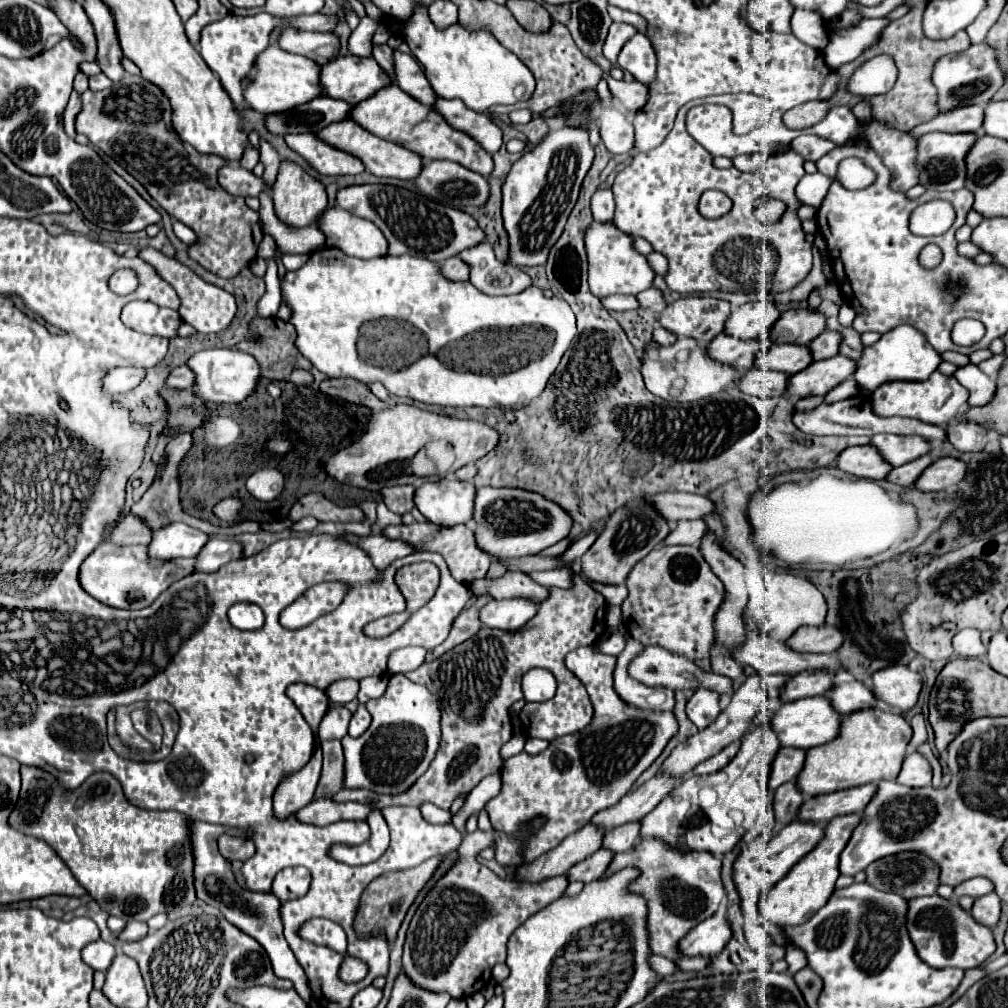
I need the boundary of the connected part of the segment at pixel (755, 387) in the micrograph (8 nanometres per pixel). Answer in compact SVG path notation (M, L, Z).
M753 368L741 376L737 386L745 394L753 394L759 398L773 398L773 396L783 396L787 392L789 378L791 378L791 374L787 374L787 372Z

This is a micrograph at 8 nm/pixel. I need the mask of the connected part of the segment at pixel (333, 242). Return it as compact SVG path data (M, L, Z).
M327 208L315 226L325 234L329 248L339 248L347 256L369 260L387 254L387 240L375 224L343 208Z

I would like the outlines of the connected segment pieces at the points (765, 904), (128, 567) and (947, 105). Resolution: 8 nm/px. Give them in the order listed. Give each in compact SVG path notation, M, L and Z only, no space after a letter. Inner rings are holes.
M845 814L833 818L825 826L825 838L819 842L819 846L809 852L801 862L797 862L789 874L779 880L765 896L765 900L759 902L759 916L763 924L773 926L797 926L809 920L823 904L827 904L829 896L835 890L835 880L839 878L839 854L847 846L853 828L861 822L861 814Z
M103 542L81 566L79 582L93 598L99 602L123 608L123 610L141 610L153 604L161 592L165 592L177 578L193 574L193 562L187 566L173 566L171 562L155 562L147 554L147 546L135 544L135 546L117 546L113 542ZM181 570L181 576L179 576ZM131 596L137 596L137 600L131 600Z
M973 44L961 54L943 56L933 70L933 84L939 90L939 110L953 110L957 106L969 104L987 104L991 98L959 98L959 96L993 96L1005 80L1001 66L997 64L997 52L987 44ZM957 96L957 98L951 98Z

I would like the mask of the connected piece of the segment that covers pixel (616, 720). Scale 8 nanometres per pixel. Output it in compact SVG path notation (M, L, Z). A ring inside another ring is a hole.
M597 644L581 646L573 652L569 652L565 656L565 666L585 684L589 696L593 696L593 702L597 702L597 712L595 712L591 724L587 728L583 728L581 732L555 738L553 742L549 742L547 750L543 750L537 756L521 752L517 756L511 756L503 766L503 790L499 796L489 800L485 806L493 828L511 836L513 832L529 830L531 820L535 820L539 816L545 818L545 824L537 832L531 832L525 840L525 846L521 850L523 864L529 864L529 862L537 860L541 854L553 850L565 836L583 828L597 812L611 808L611 804L617 804L617 800L621 800L621 796L625 796L631 790L635 780L659 758L659 754L663 752L667 742L679 730L679 724L677 724L677 718L673 712L653 712L653 710L641 710L641 708L623 704L623 700L619 698L619 694L613 688L615 664L617 664L617 658L601 654L597 650Z

